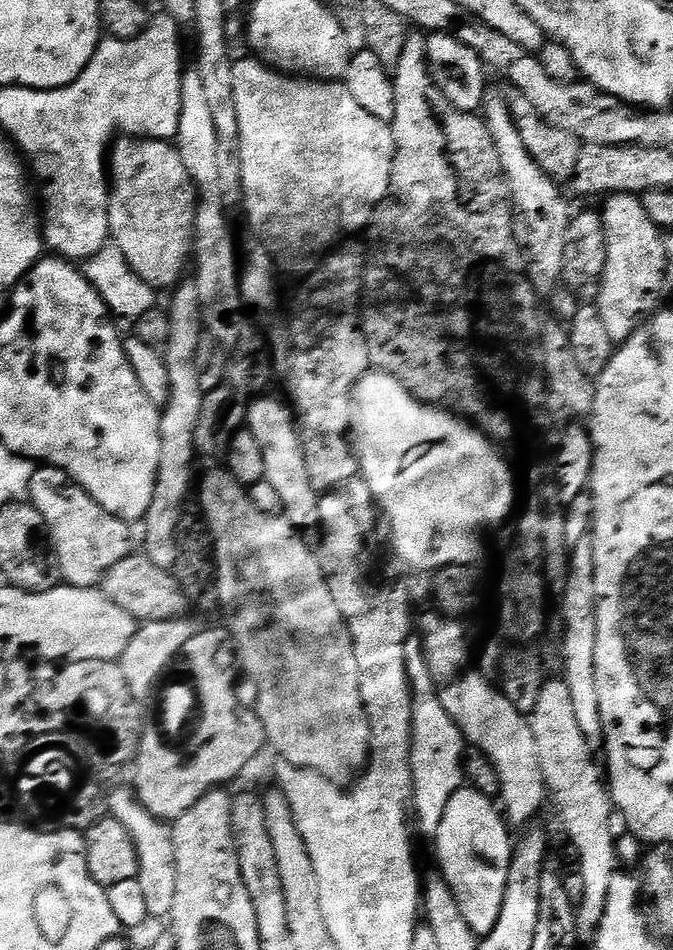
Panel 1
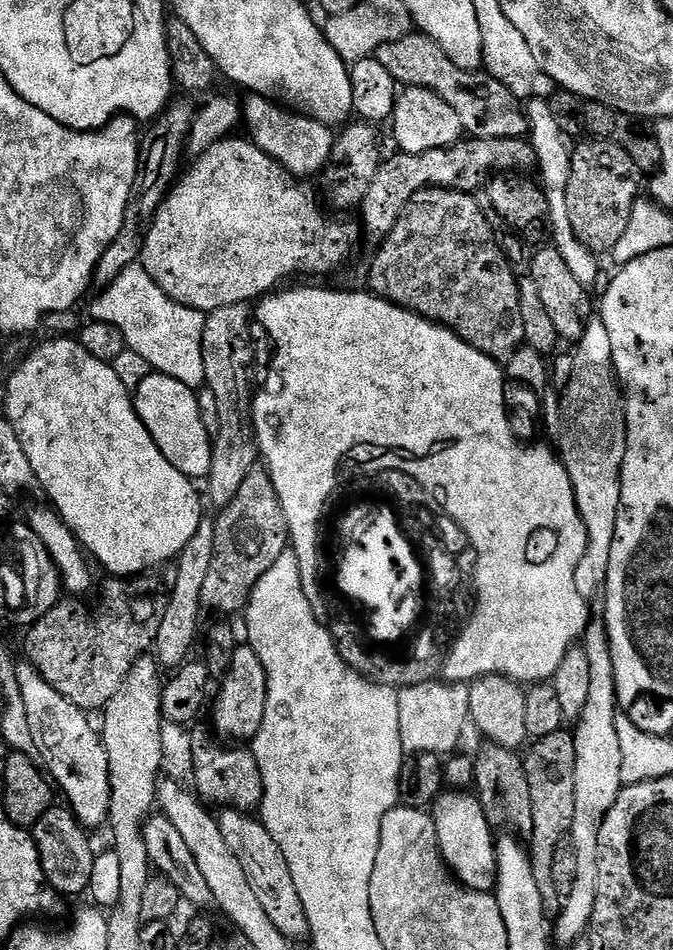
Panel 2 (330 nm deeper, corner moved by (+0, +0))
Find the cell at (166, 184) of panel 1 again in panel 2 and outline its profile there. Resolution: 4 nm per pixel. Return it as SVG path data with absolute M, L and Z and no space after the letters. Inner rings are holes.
M236 139L220 140L214 146L210 146L210 150L195 157L191 161L193 163L192 169L184 177L181 175L168 189L167 196L164 197L159 208L152 215L152 222L148 225L148 231L144 233L144 249L139 258L139 263L143 264L144 269L150 274L150 278L154 278L154 282L158 282L158 286L162 286L164 293L170 298L174 298L174 302L205 314L218 310L222 306L259 301L279 285L276 284L279 280L284 280L287 276L294 275L295 272L332 272L335 268L342 267L351 258L356 243L362 240L362 228L359 223L347 224L344 220L331 220L330 217L324 216L325 209L318 199L317 189L315 192L314 189L304 185L307 183L303 179L289 176L288 171L273 156L263 152L258 145L252 143L251 139Z

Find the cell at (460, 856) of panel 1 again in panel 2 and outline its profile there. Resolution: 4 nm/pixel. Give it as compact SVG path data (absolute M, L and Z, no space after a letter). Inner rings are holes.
M444 790L430 805L438 846L452 875L470 890L492 892L496 887L496 841L494 829L482 810L479 796L468 790Z

